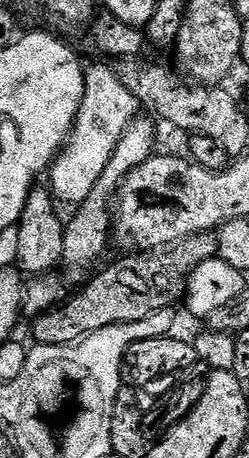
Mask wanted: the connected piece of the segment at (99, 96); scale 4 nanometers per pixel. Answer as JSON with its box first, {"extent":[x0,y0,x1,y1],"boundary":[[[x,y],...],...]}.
{"extent":[50,65,138,208],"boundary":[[[100,65],[104,66],[87,67],[80,115],[77,116],[76,124],[72,127],[72,136],[68,145],[61,150],[50,167],[52,196],[57,203],[64,205],[65,202],[69,208],[81,206],[86,196],[94,192],[94,184],[102,180],[102,172],[106,172],[106,164],[110,164],[110,158],[114,156],[118,142],[137,121],[138,103],[134,92],[130,92],[130,88],[122,84],[119,73],[108,67],[111,65]]]}

